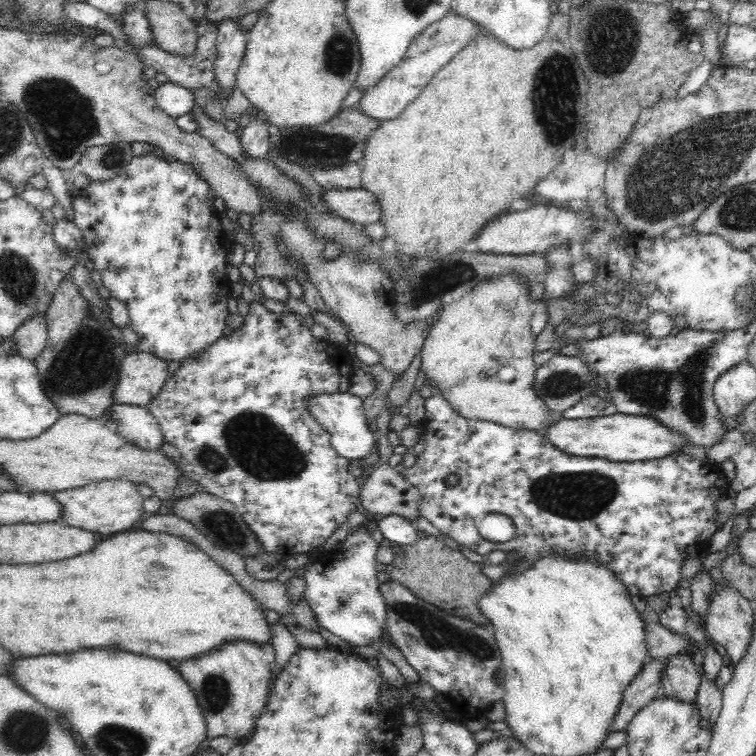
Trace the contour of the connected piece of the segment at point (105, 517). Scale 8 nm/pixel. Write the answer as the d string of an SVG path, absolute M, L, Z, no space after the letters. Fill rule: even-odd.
M126 479L103 480L82 488L73 488L55 492L53 497L62 505L62 523L100 534L116 534L138 526L142 518L144 497L140 495L136 484Z

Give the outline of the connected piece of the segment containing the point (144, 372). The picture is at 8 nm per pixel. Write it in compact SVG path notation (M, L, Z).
M130 350L122 359L112 402L148 407L169 377L166 363L153 354Z

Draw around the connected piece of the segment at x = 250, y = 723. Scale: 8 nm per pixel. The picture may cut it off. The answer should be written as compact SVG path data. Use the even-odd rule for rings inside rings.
M230 642L224 644L220 650L214 650L202 658L196 660L184 660L178 666L178 672L182 672L182 678L193 688L198 704L204 713L207 724L207 737L218 738L227 736L235 742L242 742L248 734L252 734L255 722L265 711L269 686L272 682L273 673L276 671L275 651L273 646L257 646L250 642Z

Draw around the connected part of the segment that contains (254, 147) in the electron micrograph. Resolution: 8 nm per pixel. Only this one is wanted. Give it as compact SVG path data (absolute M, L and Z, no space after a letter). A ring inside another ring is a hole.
M254 114L249 125L238 133L242 151L246 155L263 161L268 159L269 147L274 142L269 138L268 128L270 128L270 123L266 122L266 119L262 119L262 116Z

